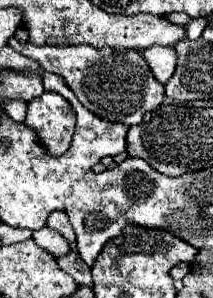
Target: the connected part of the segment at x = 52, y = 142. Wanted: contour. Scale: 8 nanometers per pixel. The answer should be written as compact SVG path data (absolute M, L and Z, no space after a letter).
M43 92L27 104L25 126L35 130L39 144L51 154L61 156L75 132L75 112L57 92Z

